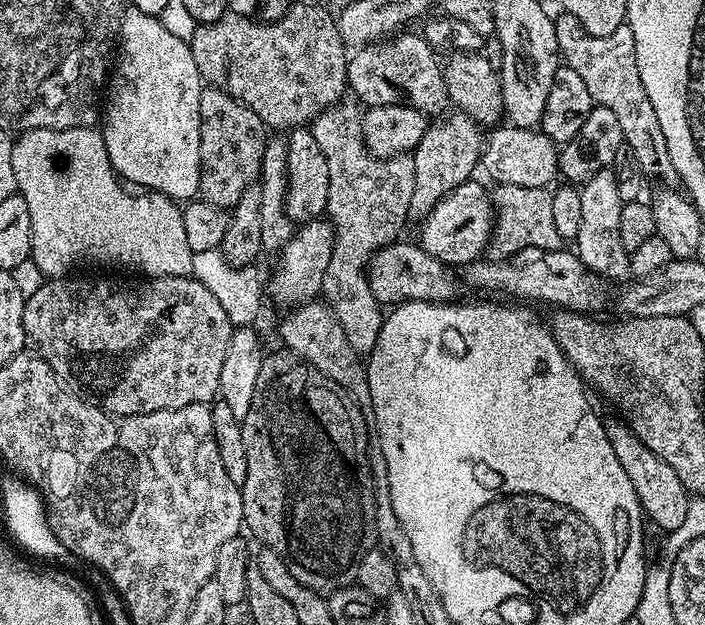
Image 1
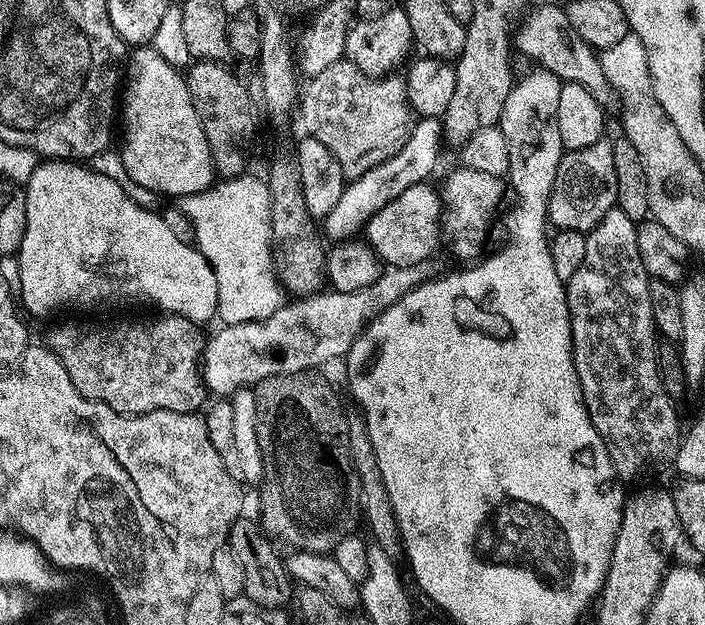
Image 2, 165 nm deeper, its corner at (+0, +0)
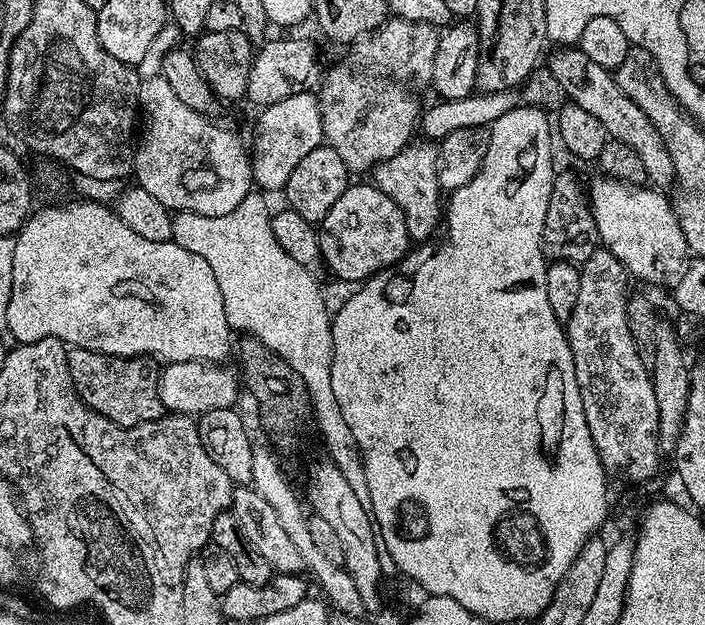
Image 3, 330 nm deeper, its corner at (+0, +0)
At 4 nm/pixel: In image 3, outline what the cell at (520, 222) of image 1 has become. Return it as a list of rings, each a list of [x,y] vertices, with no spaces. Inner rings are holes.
[[[409,142],[401,152],[394,154],[386,162],[371,169],[370,180],[386,198],[394,198],[394,202],[402,210],[406,218],[406,230],[409,237],[416,242],[424,242],[436,227],[442,224],[442,189],[436,173],[438,164],[432,156],[417,142]]]

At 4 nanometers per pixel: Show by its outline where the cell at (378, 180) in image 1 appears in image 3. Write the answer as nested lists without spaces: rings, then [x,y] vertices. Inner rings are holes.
[[[389,18],[367,38],[361,39],[351,49],[352,57],[345,64],[336,64],[323,73],[318,85],[318,99],[322,114],[324,144],[337,152],[342,162],[346,162],[349,173],[367,173],[376,165],[394,158],[413,139],[412,131],[418,128],[418,117],[422,104],[412,97],[404,80],[431,81],[434,70],[434,54],[438,54],[440,32],[437,25],[423,24],[417,20]]]

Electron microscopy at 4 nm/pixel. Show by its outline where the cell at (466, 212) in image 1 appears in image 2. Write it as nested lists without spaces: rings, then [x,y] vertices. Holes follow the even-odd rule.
[[[425,182],[418,186],[410,186],[403,194],[398,194],[394,202],[382,206],[378,214],[368,219],[366,225],[366,240],[378,253],[381,261],[388,266],[414,266],[414,262],[422,262],[433,255],[436,247],[442,244],[442,196],[439,191],[431,188],[431,183]]]

